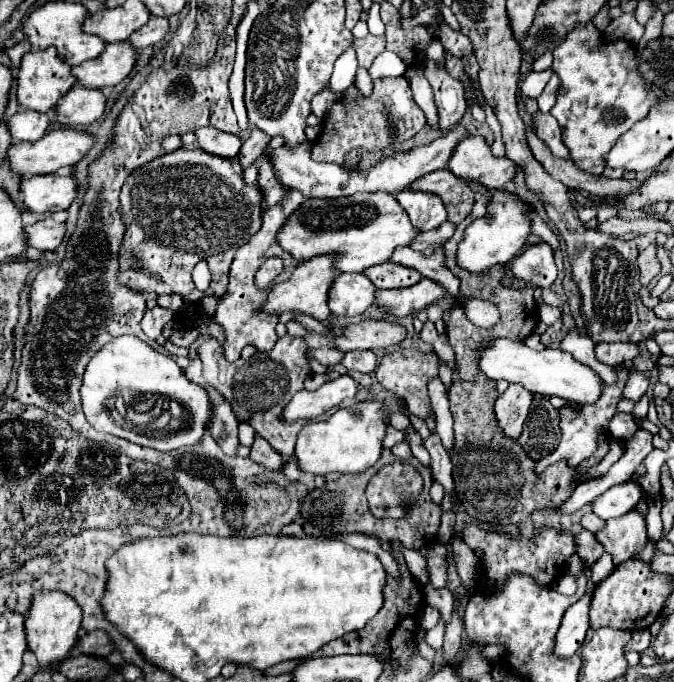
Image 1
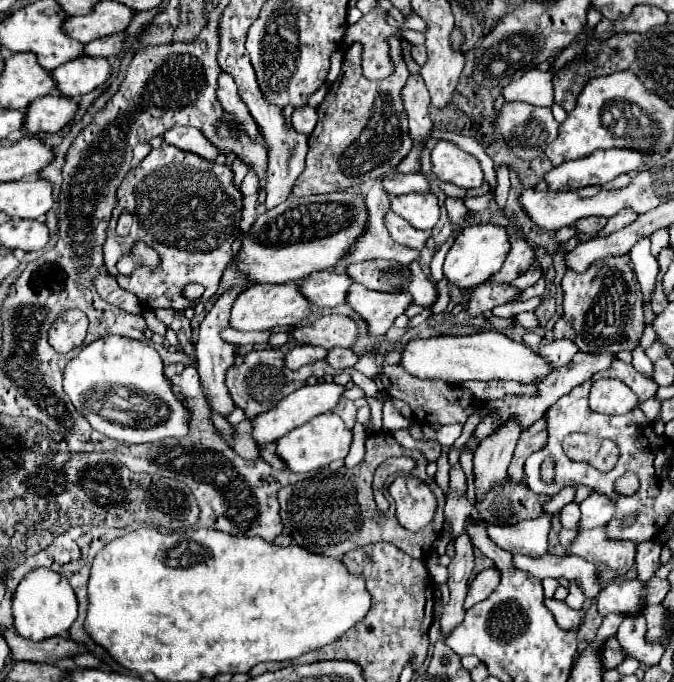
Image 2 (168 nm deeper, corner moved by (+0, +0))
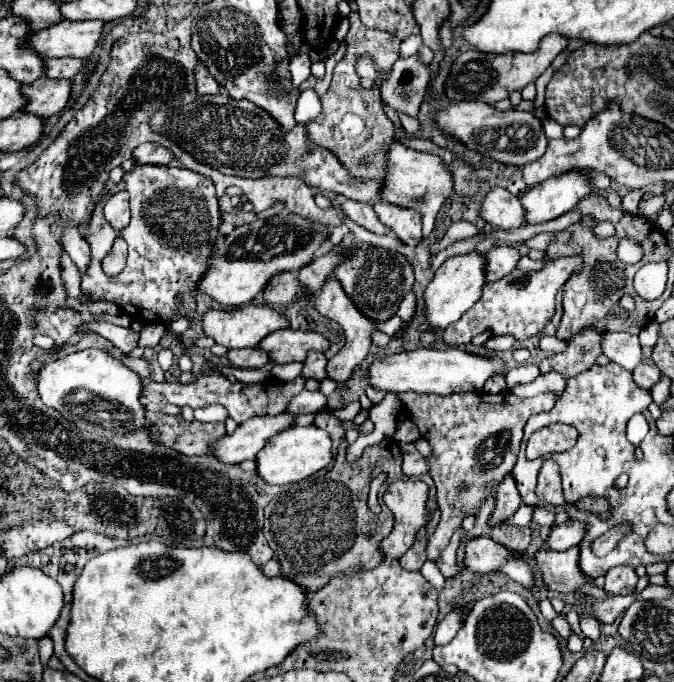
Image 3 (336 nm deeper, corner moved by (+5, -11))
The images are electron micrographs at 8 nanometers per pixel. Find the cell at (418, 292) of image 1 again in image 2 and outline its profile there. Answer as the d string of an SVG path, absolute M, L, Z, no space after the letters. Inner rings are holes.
M359 283L349 287L349 297L345 301L359 317L367 323L369 335L383 335L395 321L397 315L405 313L411 303L409 293L377 293L369 291Z

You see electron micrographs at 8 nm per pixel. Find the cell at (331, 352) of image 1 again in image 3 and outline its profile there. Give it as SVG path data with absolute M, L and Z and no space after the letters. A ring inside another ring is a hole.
M290 362L290 364L284 364L284 366L280 366L280 364L276 364L276 366L272 366L272 376L276 378L276 380L280 380L280 382L288 382L288 380L294 380L296 376L300 376L300 372L302 372L302 362Z

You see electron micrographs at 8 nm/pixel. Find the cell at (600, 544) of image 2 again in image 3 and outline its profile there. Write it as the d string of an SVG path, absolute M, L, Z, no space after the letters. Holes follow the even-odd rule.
M542 548L536 554L538 566L542 570L544 582L552 592L560 594L572 594L580 590L584 584L594 582L592 578L584 576L580 570L580 548L568 548L564 552Z

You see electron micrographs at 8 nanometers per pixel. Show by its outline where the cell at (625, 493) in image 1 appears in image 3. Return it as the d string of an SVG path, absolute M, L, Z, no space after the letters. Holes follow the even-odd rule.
M566 520L564 524L552 528L550 540L548 540L548 548L552 550L566 550L570 546L578 546L582 542L582 538L588 532L588 524L580 522L580 520Z

